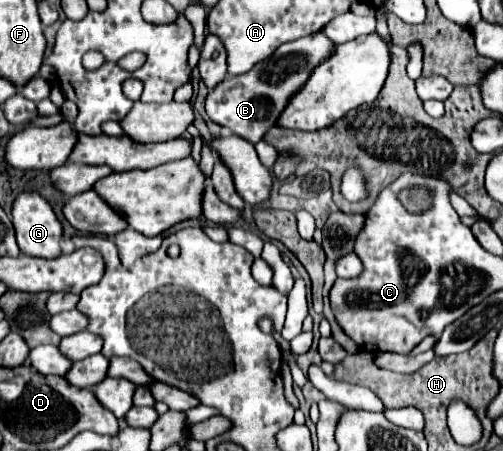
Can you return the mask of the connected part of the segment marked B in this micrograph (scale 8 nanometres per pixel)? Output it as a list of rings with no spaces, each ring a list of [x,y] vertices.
[[[315,32],[295,42],[279,46],[275,54],[259,62],[247,74],[229,76],[211,90],[205,102],[209,118],[221,126],[231,128],[235,134],[253,144],[259,142],[267,134],[267,130],[275,126],[277,118],[289,104],[289,98],[297,94],[297,90],[301,90],[301,86],[309,80],[313,68],[317,68],[335,54],[335,46],[337,44],[329,40],[323,32]]]

